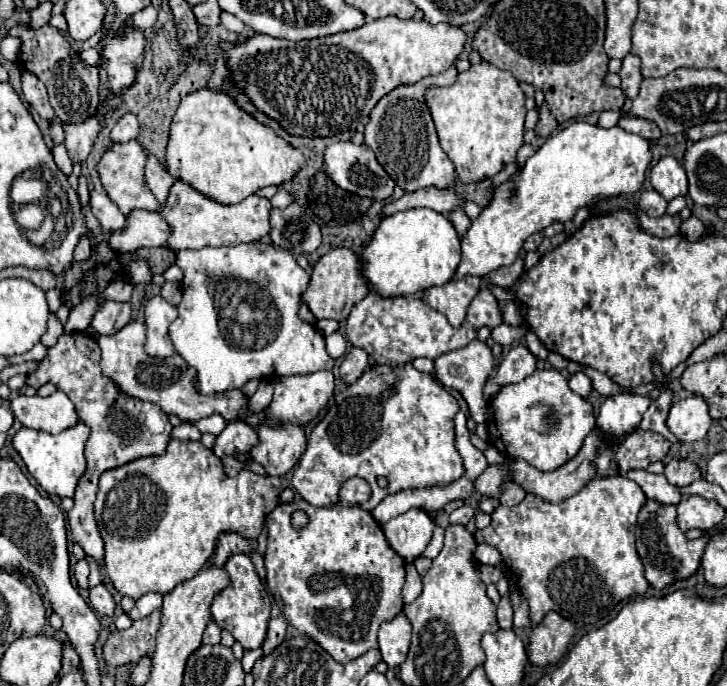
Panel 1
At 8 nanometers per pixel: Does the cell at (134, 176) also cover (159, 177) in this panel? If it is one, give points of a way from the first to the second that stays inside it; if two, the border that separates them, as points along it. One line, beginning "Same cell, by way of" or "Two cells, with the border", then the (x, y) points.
Two cells, with the border (148, 155), (147, 163), (145, 166), (145, 180), (148, 189), (152, 191), (154, 197), (156, 197), (158, 203), (160, 203), (161, 206)

